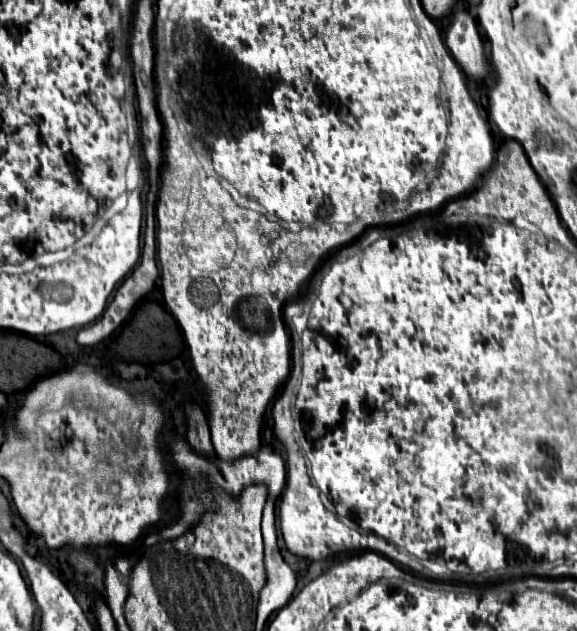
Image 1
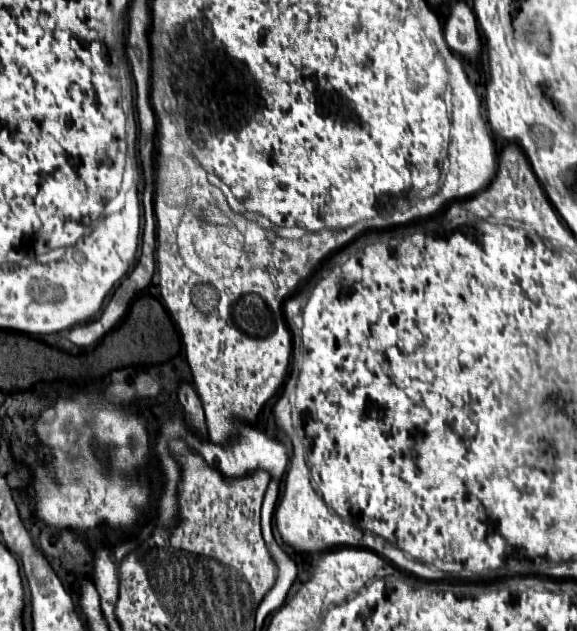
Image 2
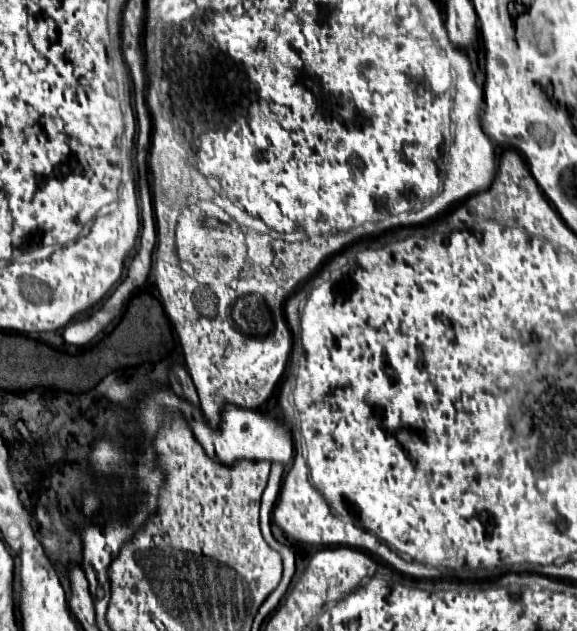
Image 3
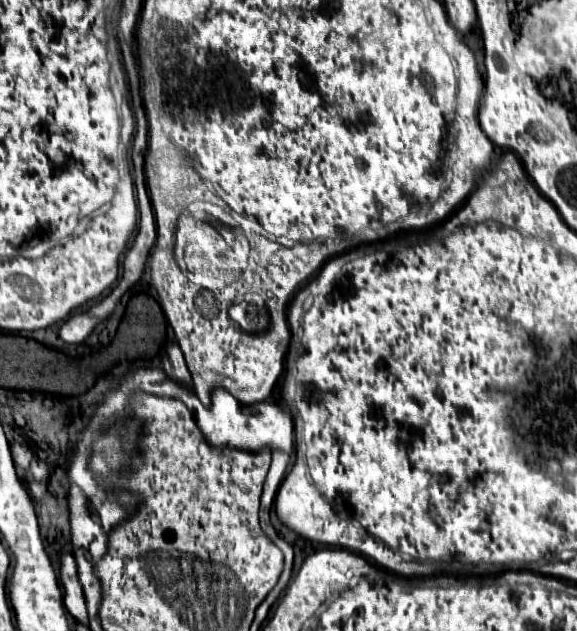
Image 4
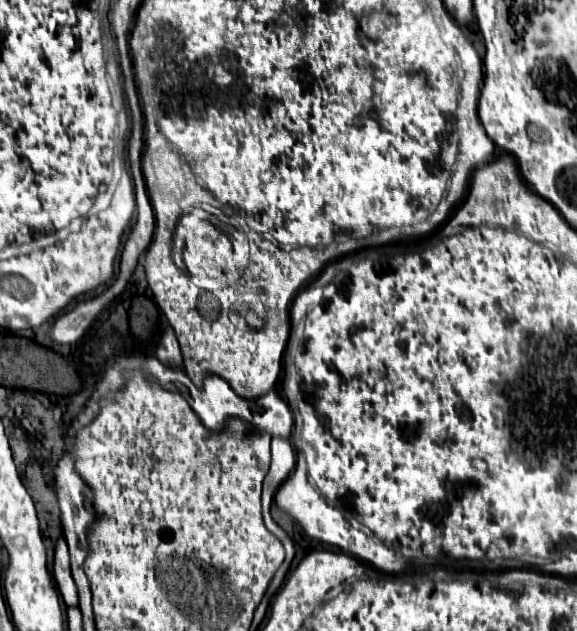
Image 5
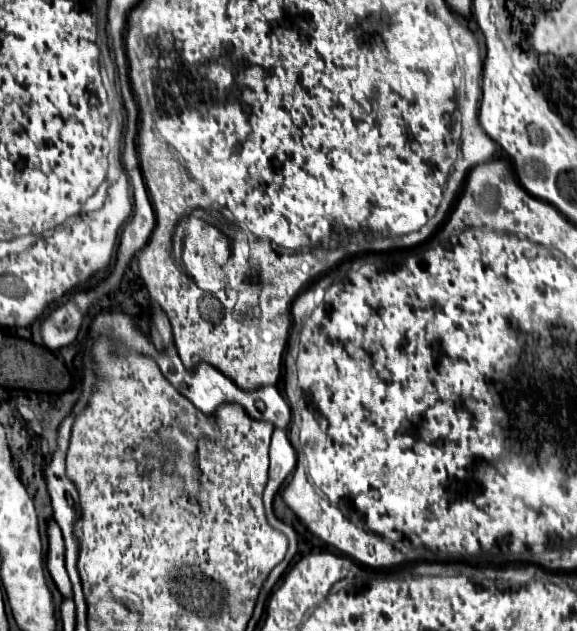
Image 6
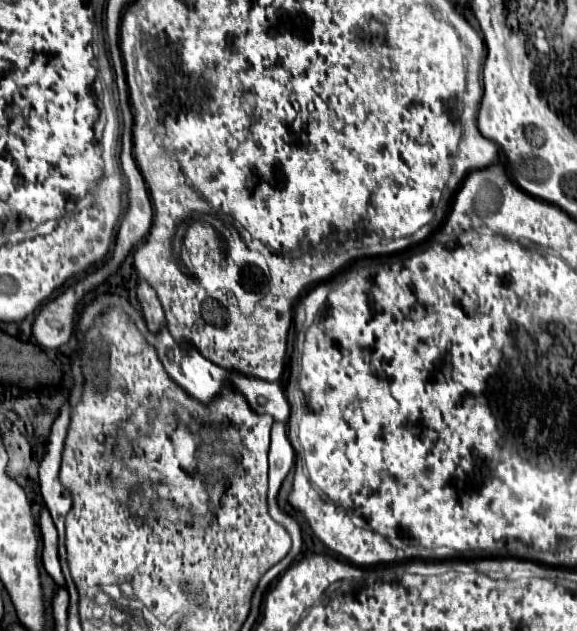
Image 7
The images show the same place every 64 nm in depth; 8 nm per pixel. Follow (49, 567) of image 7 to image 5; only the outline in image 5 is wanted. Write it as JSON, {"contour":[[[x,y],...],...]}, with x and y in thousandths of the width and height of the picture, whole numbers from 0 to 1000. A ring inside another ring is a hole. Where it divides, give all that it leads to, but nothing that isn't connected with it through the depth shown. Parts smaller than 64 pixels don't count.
{"contour":[[[107,849],[97,856],[94,868],[94,919],[101,926],[101,935],[114,954],[114,960],[135,960],[135,935],[121,910],[121,887],[118,887],[118,868]]]}

